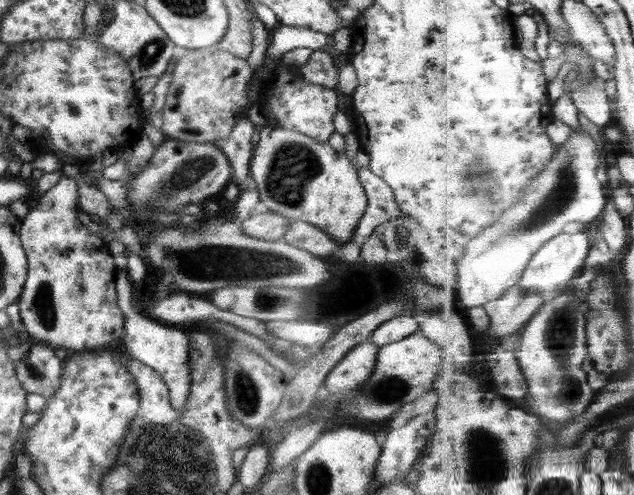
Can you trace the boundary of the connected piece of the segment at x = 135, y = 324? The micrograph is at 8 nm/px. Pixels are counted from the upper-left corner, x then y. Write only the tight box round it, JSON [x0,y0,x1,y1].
[116,269,191,412]

